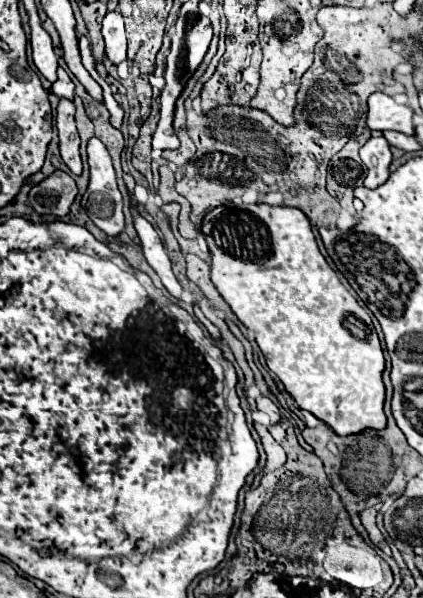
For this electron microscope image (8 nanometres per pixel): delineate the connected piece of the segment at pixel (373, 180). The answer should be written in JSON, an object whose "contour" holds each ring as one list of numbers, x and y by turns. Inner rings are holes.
{"contour":[[384,136,380,138,370,138,362,148,360,148,360,158,364,166,368,168,364,186,366,188,378,188,382,186,388,176,390,176,390,162,392,162,392,152,390,144]]}

